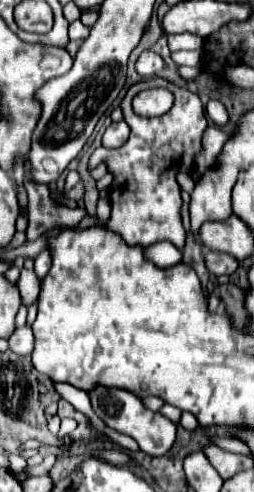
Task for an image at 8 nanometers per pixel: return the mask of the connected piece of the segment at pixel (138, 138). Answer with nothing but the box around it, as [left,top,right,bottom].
[89,77,209,250]

